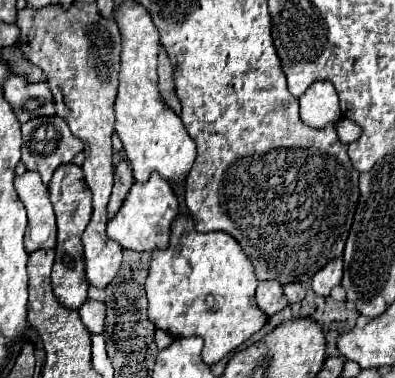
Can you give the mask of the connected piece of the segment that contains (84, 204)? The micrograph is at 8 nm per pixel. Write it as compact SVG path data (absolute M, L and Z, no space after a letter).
M69 163L61 165L51 183L49 183L51 203L57 215L57 245L55 245L55 265L51 273L51 283L55 297L61 305L69 309L79 309L83 301L87 299L87 277L85 277L85 265L83 265L83 245L81 245L81 233L85 231L89 219L91 219L91 191L83 181L81 167Z

